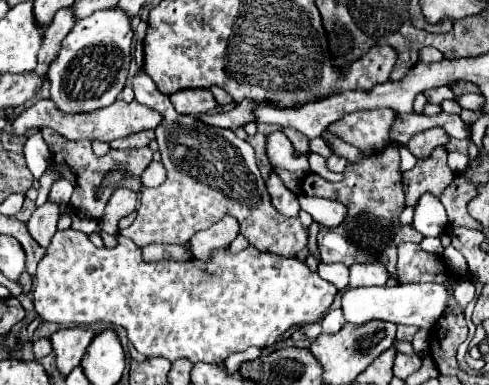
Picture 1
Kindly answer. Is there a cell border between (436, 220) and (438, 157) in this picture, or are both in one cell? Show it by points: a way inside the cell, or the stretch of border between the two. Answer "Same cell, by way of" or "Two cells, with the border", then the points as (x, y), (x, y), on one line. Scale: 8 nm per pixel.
Two cells, with the border (415, 206), (417, 206), (419, 199), (425, 193), (428, 192), (431, 192), (433, 193), (433, 195), (436, 195), (438, 198), (441, 198)

